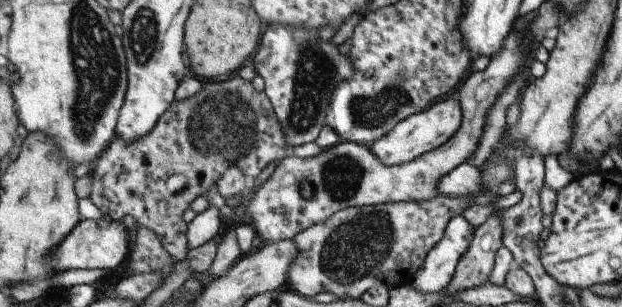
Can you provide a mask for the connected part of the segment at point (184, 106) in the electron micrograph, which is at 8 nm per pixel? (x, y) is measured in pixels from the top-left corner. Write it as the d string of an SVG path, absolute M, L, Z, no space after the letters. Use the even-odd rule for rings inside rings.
M233 74L232 76L220 78L219 80L202 81L202 88L194 96L179 101L173 100L169 108L163 112L163 115L159 116L159 119L155 122L153 128L147 132L147 135L139 136L136 140L129 143L126 143L118 137L114 137L111 142L107 144L107 147L101 152L101 155L93 161L92 169L89 173L91 178L91 193L88 198L89 201L97 207L97 210L99 210L101 214L108 216L111 221L119 222L123 216L131 216L137 226L148 229L159 238L166 239L167 241L163 240L162 248L171 256L171 258L173 258L174 261L181 261L188 252L186 249L188 246L188 243L186 242L187 226L181 217L195 198L201 196L201 194L206 192L212 185L215 185L218 182L218 179L229 168L237 168L243 177L247 178L248 181L251 181L257 177L267 164L270 162L277 163L288 156L291 156L291 149L288 148L286 138L283 135L279 122L276 120L271 104L265 97L265 94L262 92L255 92L250 82L245 82L245 80L242 80L237 74ZM173 174L184 175L187 177L188 184L183 190L181 190L181 192L172 196L166 191L165 182L169 176Z

